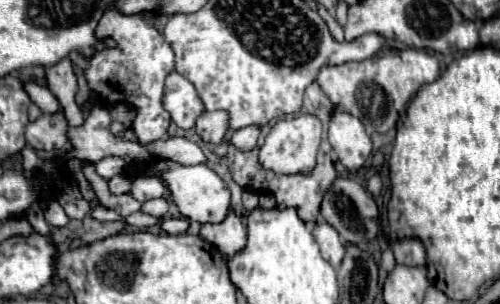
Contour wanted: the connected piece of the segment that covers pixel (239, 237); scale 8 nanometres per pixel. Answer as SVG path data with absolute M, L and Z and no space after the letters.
M234 209L228 211L222 223L204 223L200 227L200 235L212 245L216 245L218 251L224 253L224 257L228 259L246 245L246 229L236 217Z

